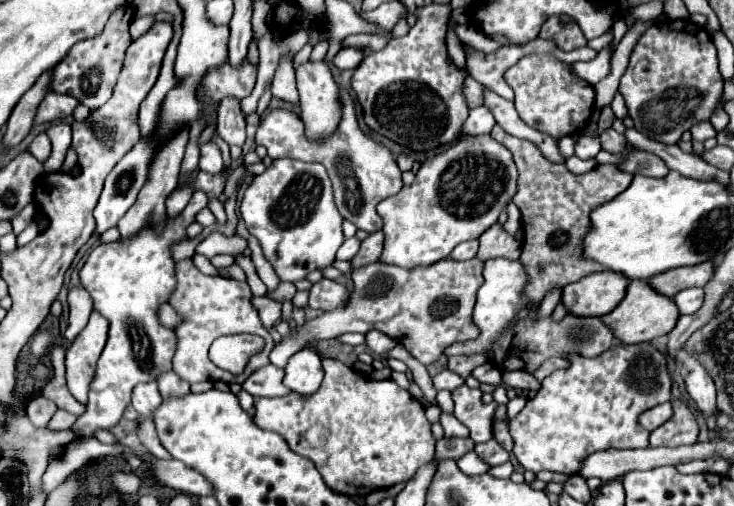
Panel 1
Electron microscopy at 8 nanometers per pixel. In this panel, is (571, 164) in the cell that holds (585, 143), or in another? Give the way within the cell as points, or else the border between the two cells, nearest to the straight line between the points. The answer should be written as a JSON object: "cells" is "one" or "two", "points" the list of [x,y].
{"cells":"two","points":[[574,155],[576,155],[578,158],[581,158],[582,160],[594,159]]}

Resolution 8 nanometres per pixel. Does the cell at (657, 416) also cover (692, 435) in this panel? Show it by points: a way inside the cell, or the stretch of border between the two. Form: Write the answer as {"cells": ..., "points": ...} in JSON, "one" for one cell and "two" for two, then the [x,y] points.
{"cells":"two","points":[[650,432],[668,422],[669,419],[672,419],[673,404],[671,401]]}

